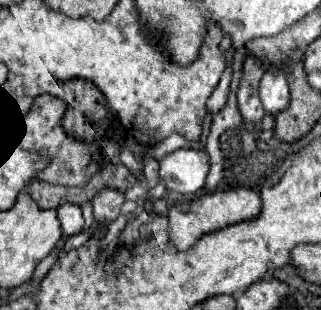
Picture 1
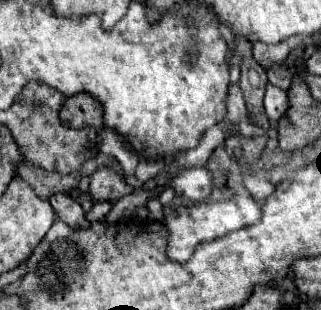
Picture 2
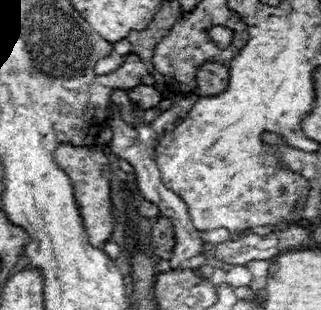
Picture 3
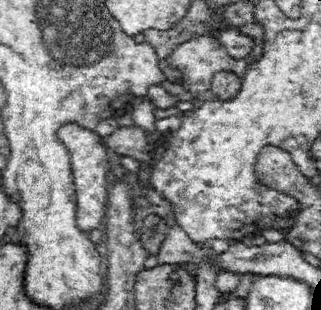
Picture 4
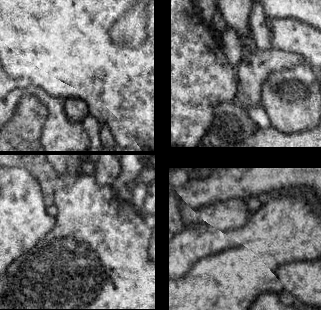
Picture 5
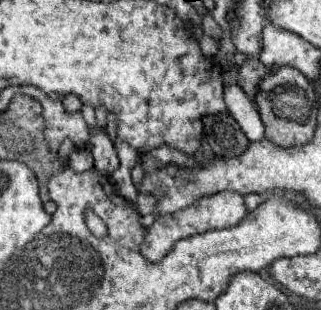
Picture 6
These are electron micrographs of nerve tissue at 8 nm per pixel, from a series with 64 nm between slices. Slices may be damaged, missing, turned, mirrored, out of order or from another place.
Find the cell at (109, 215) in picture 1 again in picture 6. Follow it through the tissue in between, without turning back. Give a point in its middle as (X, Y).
(106, 162)

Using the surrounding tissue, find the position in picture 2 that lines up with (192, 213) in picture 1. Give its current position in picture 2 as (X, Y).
(197, 225)

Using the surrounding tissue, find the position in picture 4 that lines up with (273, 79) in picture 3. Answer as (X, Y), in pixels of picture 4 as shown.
(283, 97)

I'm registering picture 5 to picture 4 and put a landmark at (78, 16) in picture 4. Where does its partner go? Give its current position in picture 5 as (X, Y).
(49, 275)

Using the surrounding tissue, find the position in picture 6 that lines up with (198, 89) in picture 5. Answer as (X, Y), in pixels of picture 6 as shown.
(196, 104)

